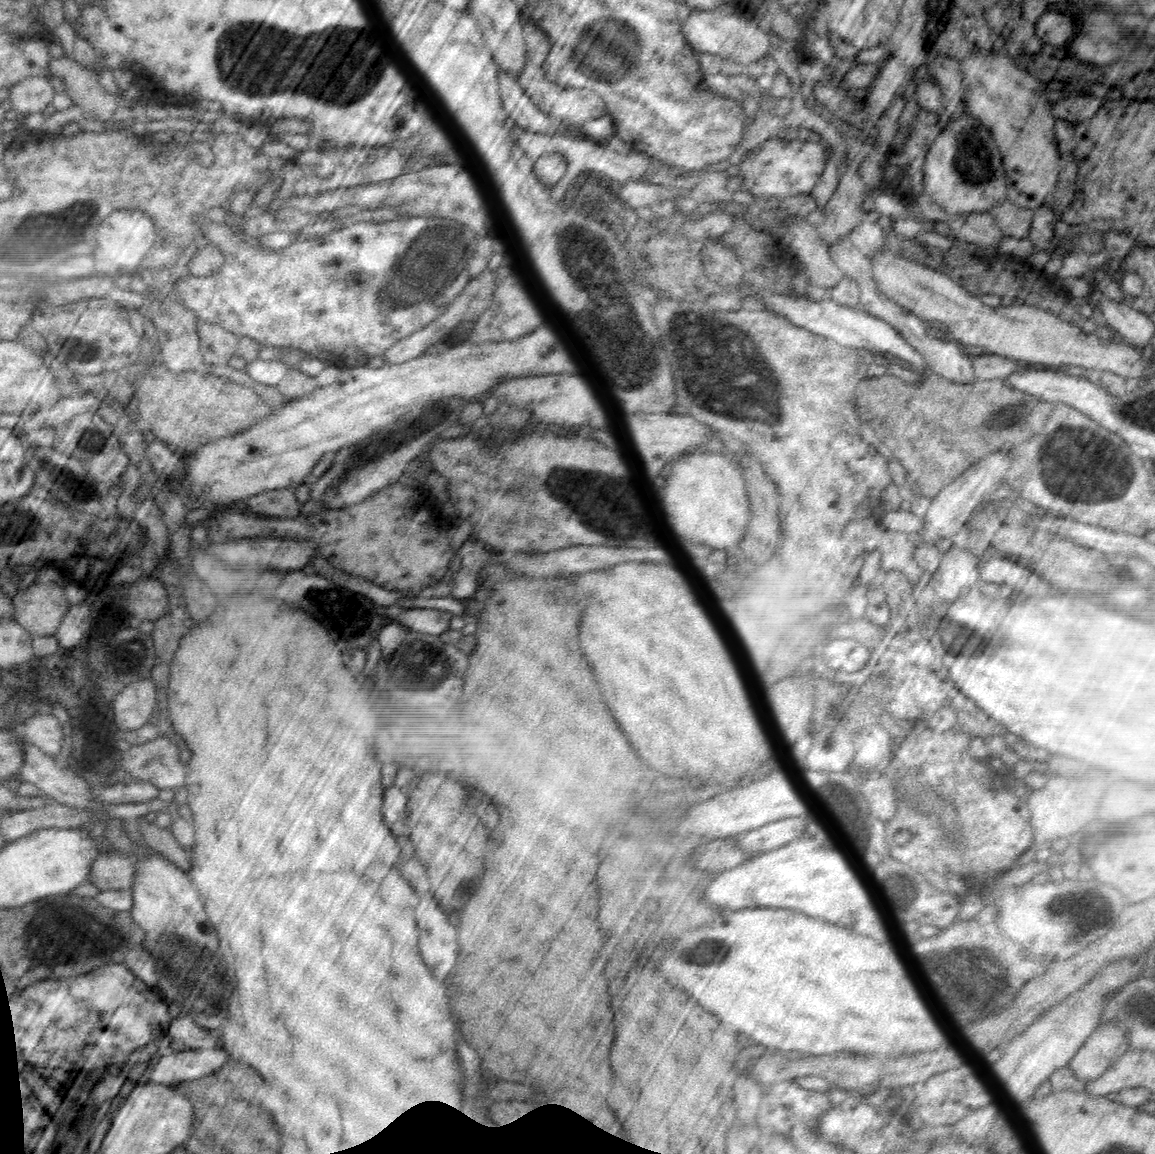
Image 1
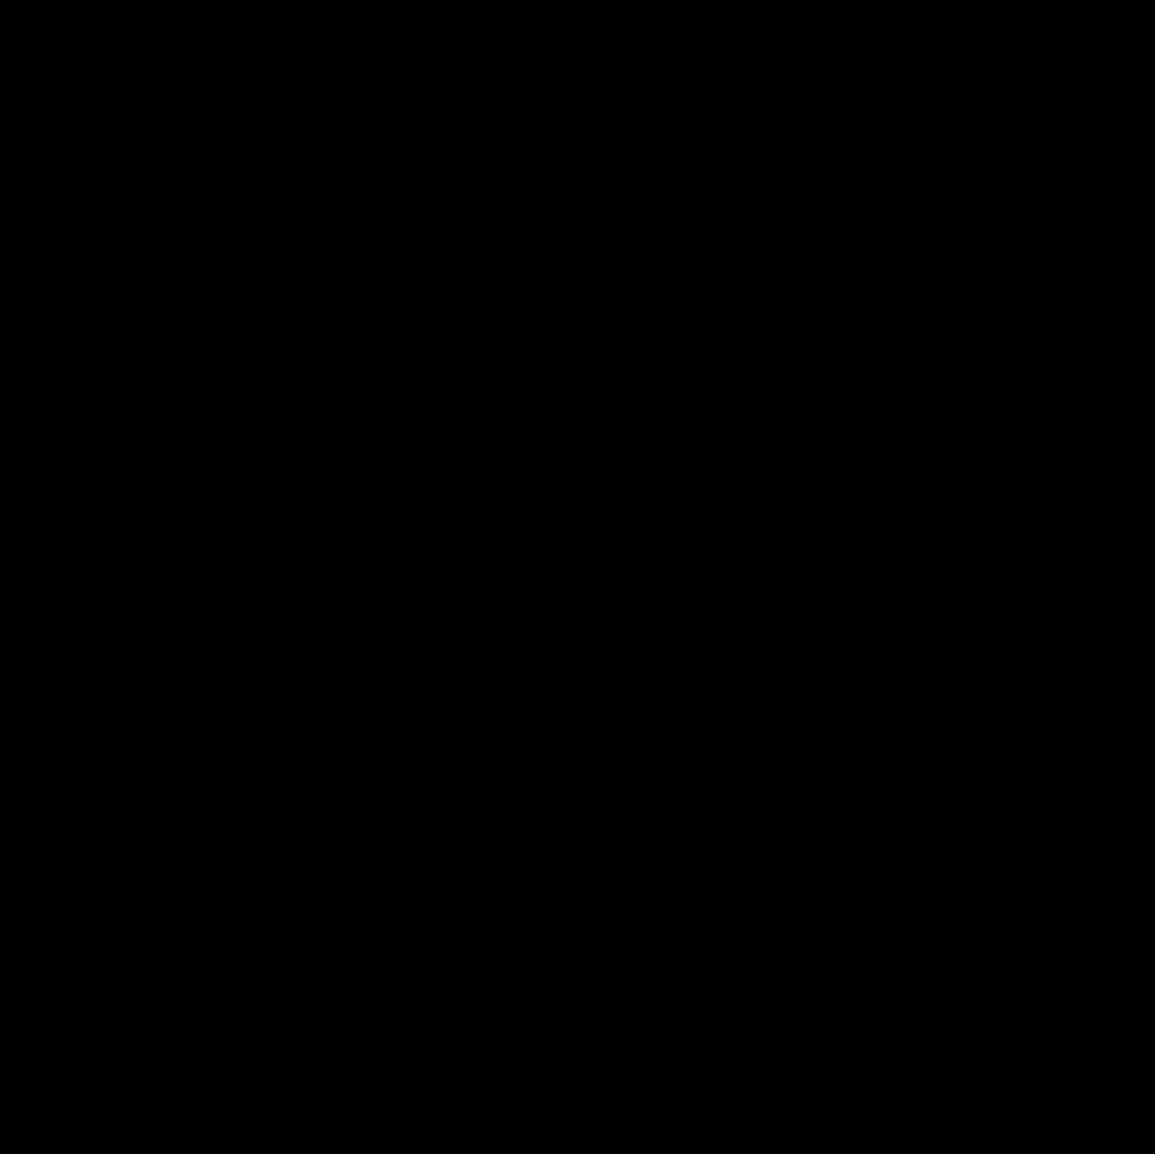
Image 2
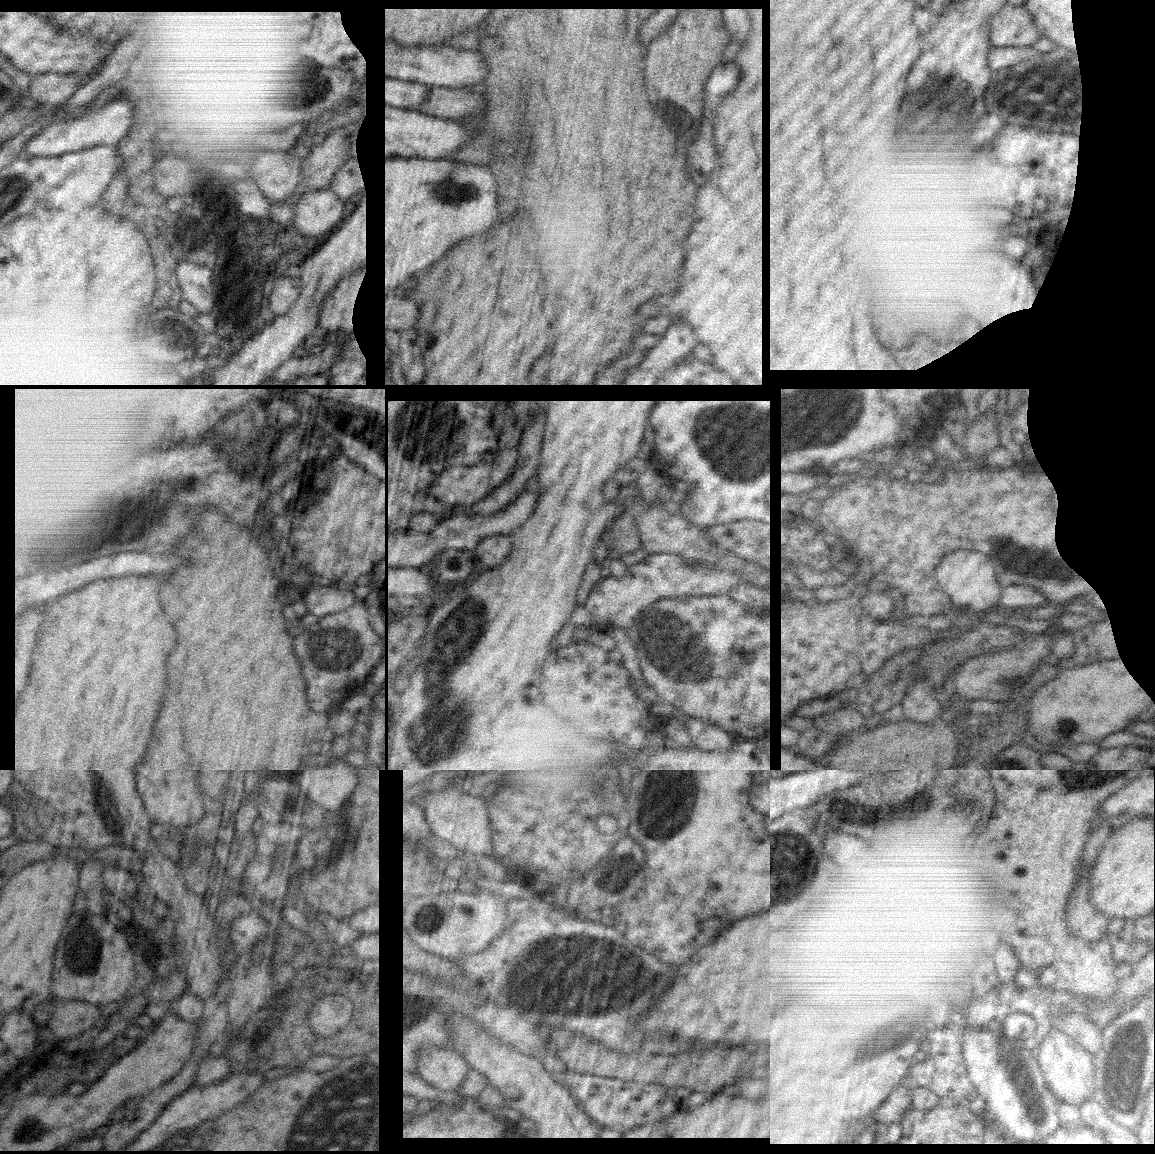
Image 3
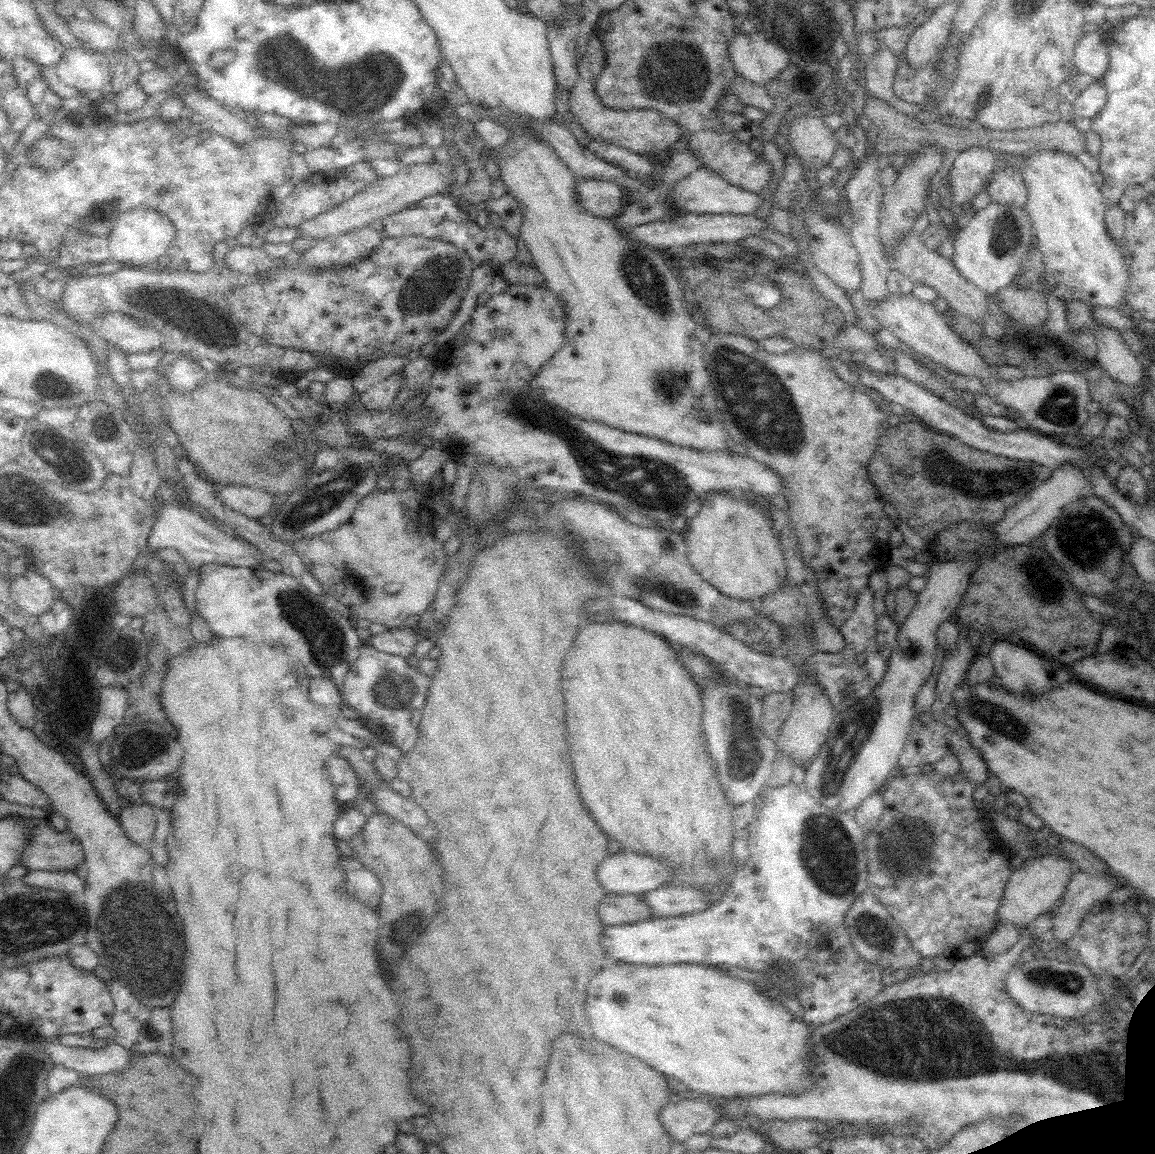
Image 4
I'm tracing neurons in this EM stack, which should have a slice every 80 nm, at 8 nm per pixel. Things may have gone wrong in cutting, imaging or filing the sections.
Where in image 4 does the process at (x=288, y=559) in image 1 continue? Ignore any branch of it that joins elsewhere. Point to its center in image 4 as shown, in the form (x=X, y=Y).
(x=179, y=527)

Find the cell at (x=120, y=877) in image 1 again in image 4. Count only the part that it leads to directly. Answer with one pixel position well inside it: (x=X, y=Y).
(x=48, y=849)

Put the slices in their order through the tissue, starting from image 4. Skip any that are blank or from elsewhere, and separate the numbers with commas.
4, 3, 1

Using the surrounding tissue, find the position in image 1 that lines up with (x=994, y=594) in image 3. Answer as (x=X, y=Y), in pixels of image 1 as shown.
(x=96, y=262)

